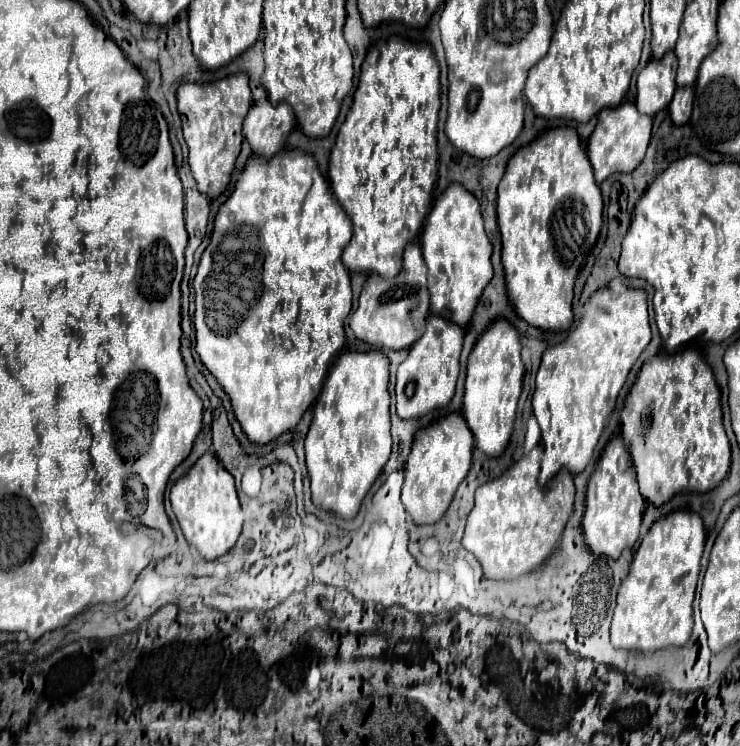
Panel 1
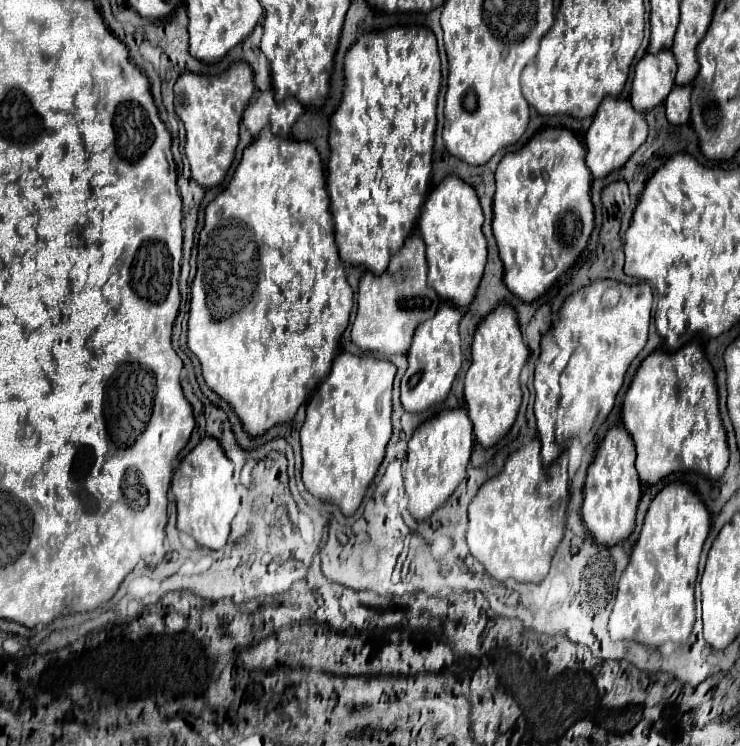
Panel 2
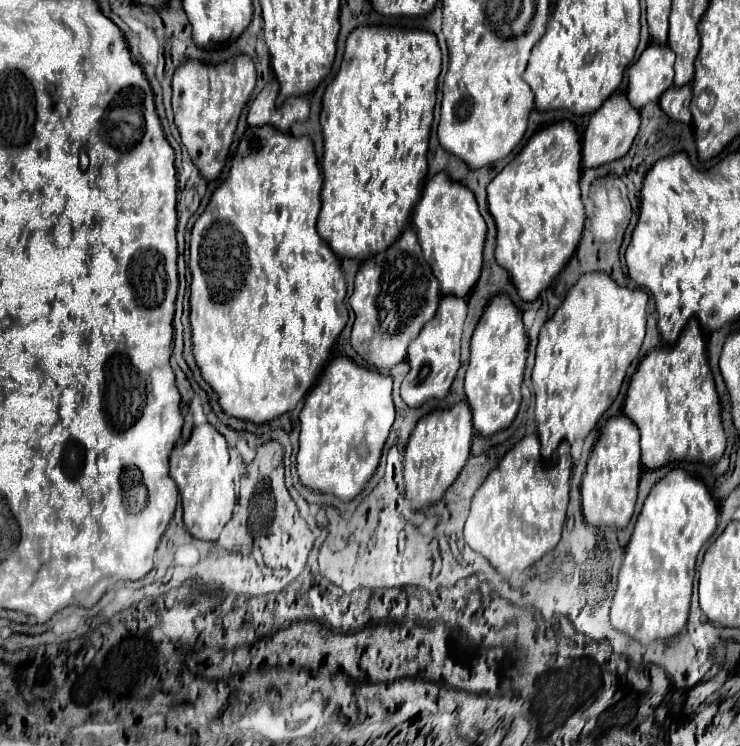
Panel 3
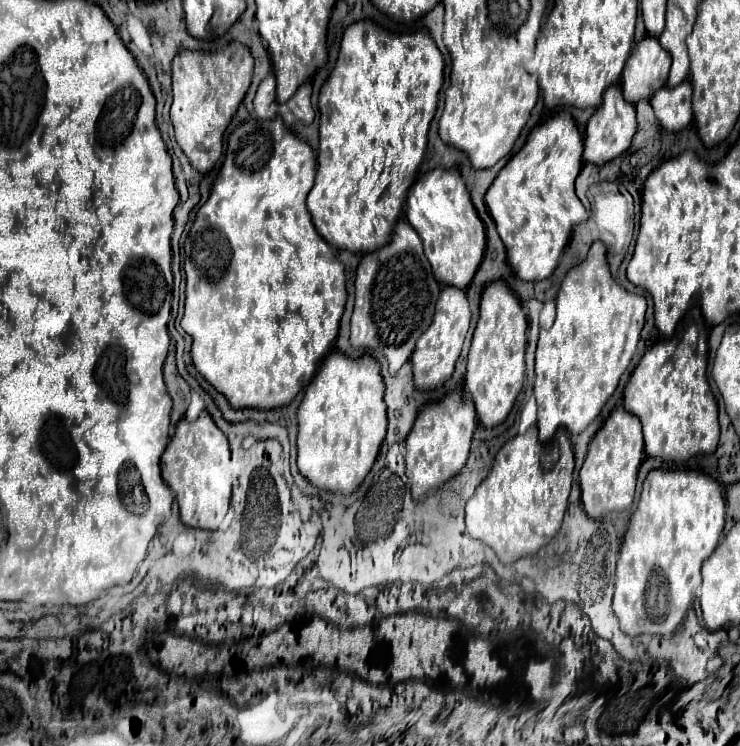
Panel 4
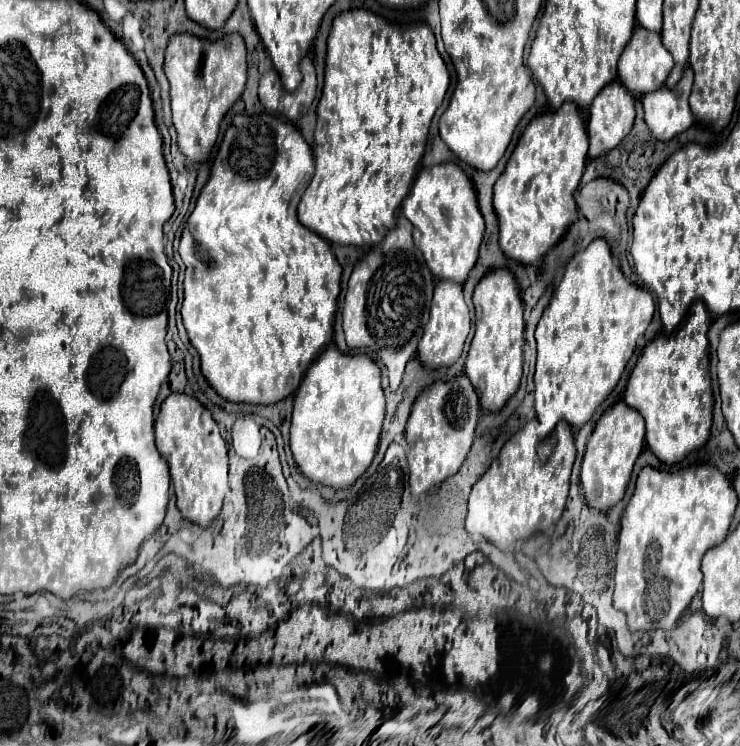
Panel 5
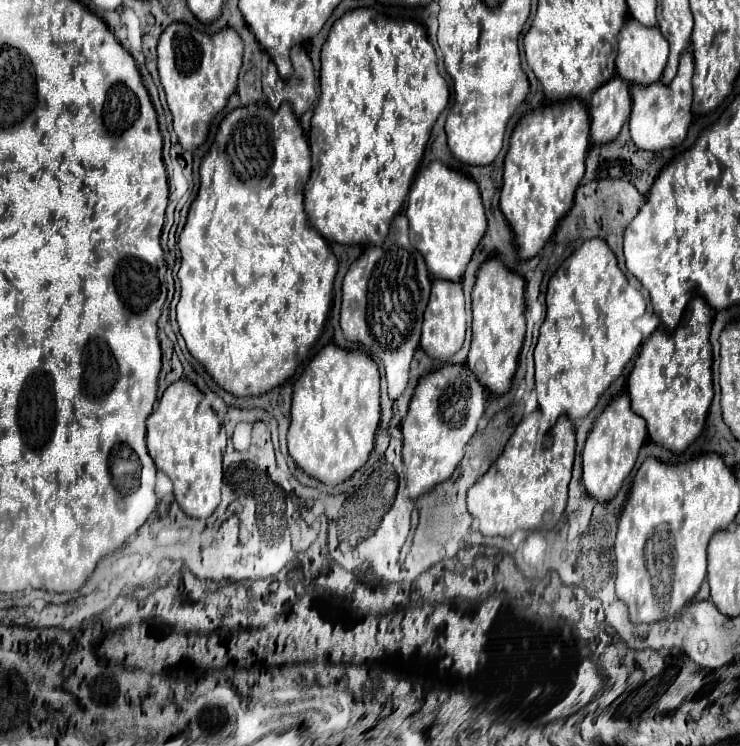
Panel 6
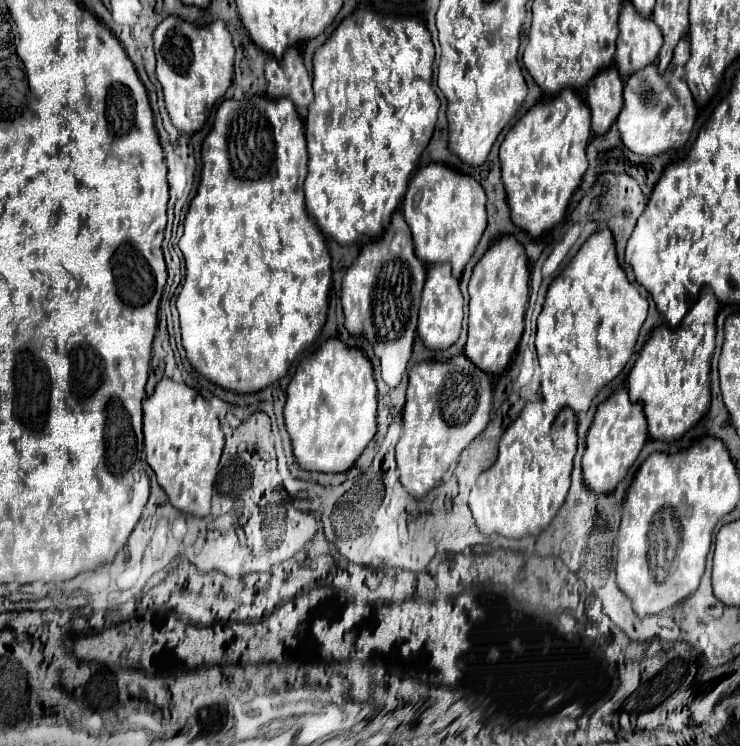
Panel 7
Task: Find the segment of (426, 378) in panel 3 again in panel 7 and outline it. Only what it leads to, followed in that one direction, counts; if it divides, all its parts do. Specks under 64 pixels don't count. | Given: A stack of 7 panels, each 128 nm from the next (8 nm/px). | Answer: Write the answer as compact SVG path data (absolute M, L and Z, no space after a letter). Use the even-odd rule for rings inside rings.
M430 264L426 268L426 284L422 292L420 312L418 312L418 336L424 340L428 348L444 350L452 346L462 328L462 294L458 288L458 280L452 276L448 264Z

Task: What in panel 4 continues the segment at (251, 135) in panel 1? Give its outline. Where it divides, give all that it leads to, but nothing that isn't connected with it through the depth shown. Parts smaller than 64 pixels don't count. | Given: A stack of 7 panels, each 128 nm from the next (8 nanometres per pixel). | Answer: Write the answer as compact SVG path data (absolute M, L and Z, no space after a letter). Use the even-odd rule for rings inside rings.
M274 74L266 76L256 92L254 98L254 112L258 118L274 118L278 116L278 102L276 102L276 84L274 84Z

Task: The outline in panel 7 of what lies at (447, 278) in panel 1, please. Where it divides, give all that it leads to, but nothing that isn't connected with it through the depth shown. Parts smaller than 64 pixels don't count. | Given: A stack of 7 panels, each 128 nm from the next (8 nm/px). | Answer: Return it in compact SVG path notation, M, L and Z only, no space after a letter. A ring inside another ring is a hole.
M428 164L414 172L402 210L412 230L416 256L424 264L450 264L452 274L460 278L486 228L484 188L468 174L454 172L444 164Z

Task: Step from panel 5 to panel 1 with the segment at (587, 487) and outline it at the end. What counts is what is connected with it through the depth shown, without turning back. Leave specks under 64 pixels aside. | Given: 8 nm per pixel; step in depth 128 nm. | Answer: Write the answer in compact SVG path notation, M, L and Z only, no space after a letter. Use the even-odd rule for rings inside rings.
M614 436L606 444L594 468L594 474L590 476L590 482L588 482L586 512L582 518L582 528L584 528L586 544L596 556L618 558L622 550L632 548L638 540L646 500L640 496L636 488L636 476L632 472L632 456L628 456L626 452L628 450L624 448L622 438Z

